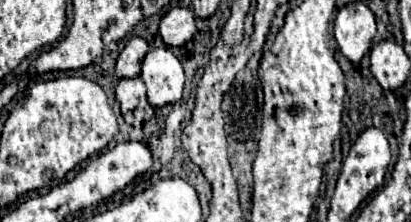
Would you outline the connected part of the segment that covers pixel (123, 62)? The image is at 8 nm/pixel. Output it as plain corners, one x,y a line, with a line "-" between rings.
131,37
125,49
117,57
117,77
137,77
141,73
141,61
149,51
149,43
143,37

